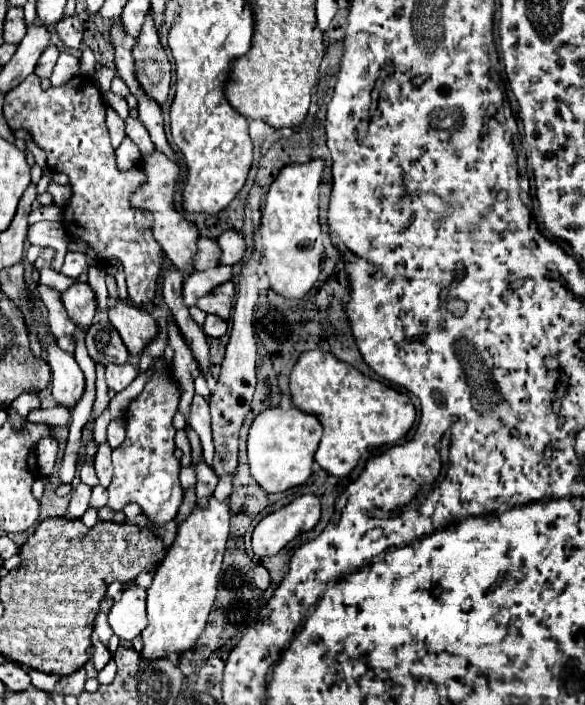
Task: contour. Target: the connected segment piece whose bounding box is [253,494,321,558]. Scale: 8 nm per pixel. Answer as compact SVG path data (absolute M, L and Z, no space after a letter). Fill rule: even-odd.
M303 494L299 498L295 498L291 504L267 514L253 530L253 552L263 558L263 556L275 556L281 548L285 548L297 534L301 532L309 532L311 528L315 528L315 524L321 518L321 504L319 498L315 494Z

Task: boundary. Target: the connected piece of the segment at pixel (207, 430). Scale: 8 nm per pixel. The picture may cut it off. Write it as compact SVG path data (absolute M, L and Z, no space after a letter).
M195 394L191 404L191 416L189 416L191 428L199 434L203 444L203 458L211 466L213 462L213 438L211 438L211 418L209 418L209 402L207 398Z

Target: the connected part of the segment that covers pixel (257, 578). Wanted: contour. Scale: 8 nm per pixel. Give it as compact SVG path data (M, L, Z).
M261 564L255 568L255 576L253 576L253 582L261 588L261 590L267 590L269 588L269 584L271 584L271 580L269 580L269 572L267 572L267 568L263 568Z

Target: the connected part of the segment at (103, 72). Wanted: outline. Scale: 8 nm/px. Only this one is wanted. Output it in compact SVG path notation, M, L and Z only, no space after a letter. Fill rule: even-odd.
M103 66L101 70L97 70L95 76L93 76L95 86L97 86L101 92L107 92L107 90L109 90L113 78L115 78L115 70L113 70L113 68L105 68L105 66Z

